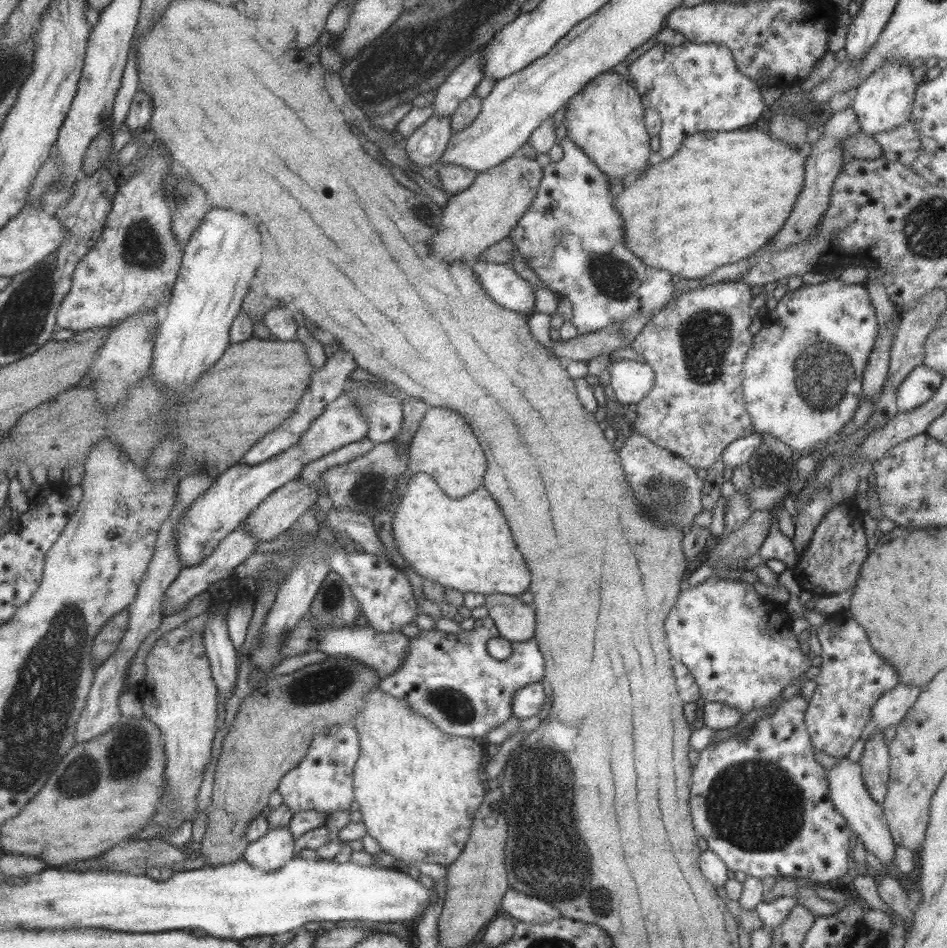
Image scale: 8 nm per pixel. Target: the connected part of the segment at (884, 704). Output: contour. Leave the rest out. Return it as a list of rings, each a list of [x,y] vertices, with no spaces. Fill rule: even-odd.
[[[897,683],[895,688],[881,694],[871,708],[871,718],[861,730],[859,739],[865,742],[873,731],[883,731],[887,726],[896,726],[913,706],[922,689],[923,687]]]

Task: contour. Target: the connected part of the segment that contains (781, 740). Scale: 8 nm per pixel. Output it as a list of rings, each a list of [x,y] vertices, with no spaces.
[[[798,692],[786,702],[781,703],[774,713],[767,717],[761,717],[754,724],[757,726],[751,735],[747,736],[747,740],[741,737],[733,736],[725,740],[711,742],[699,752],[697,764],[691,768],[691,784],[688,798],[689,813],[691,813],[691,822],[696,834],[704,838],[707,848],[717,854],[717,856],[725,863],[727,869],[733,872],[744,872],[747,877],[753,877],[761,880],[765,876],[773,876],[781,878],[782,876],[795,876],[795,878],[807,878],[809,882],[824,884],[829,880],[835,880],[847,871],[847,854],[850,854],[849,836],[852,830],[848,827],[845,819],[839,814],[831,799],[829,798],[829,790],[827,784],[826,769],[821,767],[813,759],[813,749],[811,748],[811,740],[804,724],[804,712],[807,708],[805,698]]]

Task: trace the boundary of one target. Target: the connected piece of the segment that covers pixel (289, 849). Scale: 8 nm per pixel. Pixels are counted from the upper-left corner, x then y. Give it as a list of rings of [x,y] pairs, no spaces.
[[[287,825],[270,828],[261,838],[248,843],[242,858],[263,871],[277,870],[293,857],[293,844]]]

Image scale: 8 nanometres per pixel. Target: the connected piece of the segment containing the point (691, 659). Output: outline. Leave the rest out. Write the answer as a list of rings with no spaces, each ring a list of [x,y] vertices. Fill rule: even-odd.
[[[710,576],[693,587],[684,585],[676,600],[675,606],[671,608],[671,614],[667,614],[665,620],[665,634],[667,634],[665,642],[672,660],[679,661],[685,665],[689,673],[691,673],[695,684],[699,687],[701,701],[720,702],[733,709],[737,709],[741,714],[746,714],[749,710],[753,710],[753,708],[763,708],[769,705],[777,696],[780,696],[785,686],[793,684],[797,678],[805,679],[806,671],[811,668],[811,655],[802,654],[800,642],[790,630],[792,620],[785,615],[787,613],[785,612],[785,603],[774,602],[765,596],[760,596],[755,592],[751,583],[719,579],[717,576]]]

